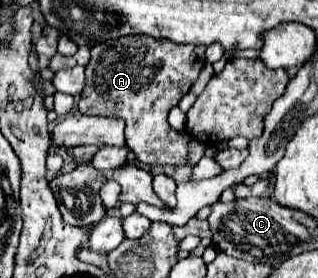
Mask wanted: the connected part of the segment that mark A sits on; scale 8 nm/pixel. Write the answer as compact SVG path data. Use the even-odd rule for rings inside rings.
M127 35L99 43L91 49L91 61L85 67L85 89L79 99L79 111L83 115L123 119L127 145L141 163L185 165L189 137L173 131L167 115L191 89L203 65L203 45L177 45L149 35Z

